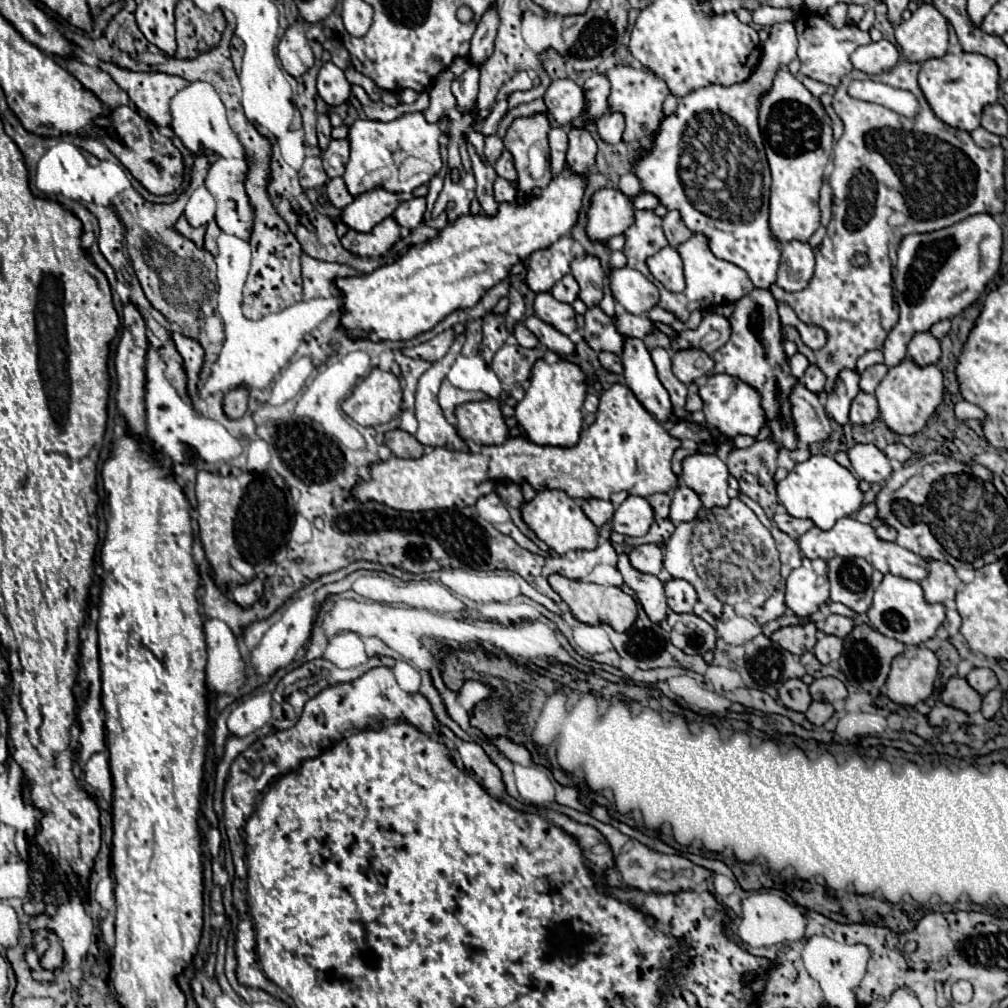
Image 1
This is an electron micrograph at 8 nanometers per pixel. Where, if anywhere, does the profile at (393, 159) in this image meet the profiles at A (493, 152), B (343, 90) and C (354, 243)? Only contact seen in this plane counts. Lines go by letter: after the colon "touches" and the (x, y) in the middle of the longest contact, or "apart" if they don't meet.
A: apart
B: apart
C: apart

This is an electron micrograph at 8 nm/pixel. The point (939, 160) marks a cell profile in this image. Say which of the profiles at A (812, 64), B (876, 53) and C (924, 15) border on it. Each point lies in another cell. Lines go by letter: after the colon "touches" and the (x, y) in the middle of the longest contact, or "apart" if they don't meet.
A: touches (842, 76)
B: touches (875, 74)
C: touches (910, 62)

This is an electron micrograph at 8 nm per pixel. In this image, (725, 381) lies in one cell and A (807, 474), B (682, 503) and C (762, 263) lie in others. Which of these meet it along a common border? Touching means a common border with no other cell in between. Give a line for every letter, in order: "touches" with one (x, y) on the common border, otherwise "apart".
A: apart
B: apart
C: apart

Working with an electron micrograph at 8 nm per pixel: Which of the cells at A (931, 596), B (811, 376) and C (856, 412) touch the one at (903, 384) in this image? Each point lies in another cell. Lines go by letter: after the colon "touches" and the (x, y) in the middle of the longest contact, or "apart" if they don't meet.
A: apart
B: apart
C: touches (877, 405)

